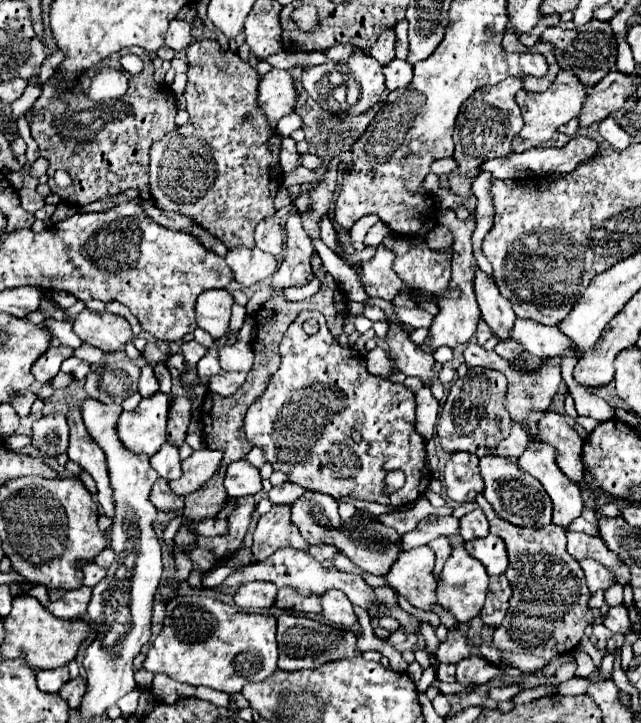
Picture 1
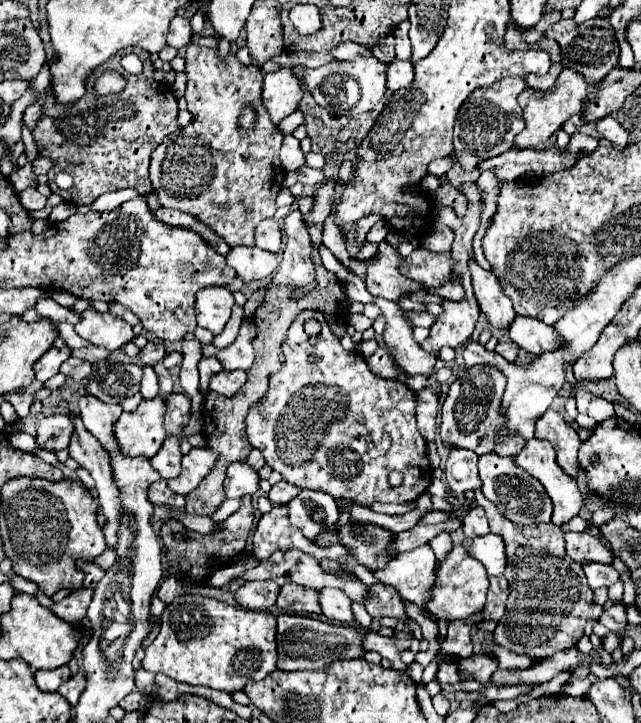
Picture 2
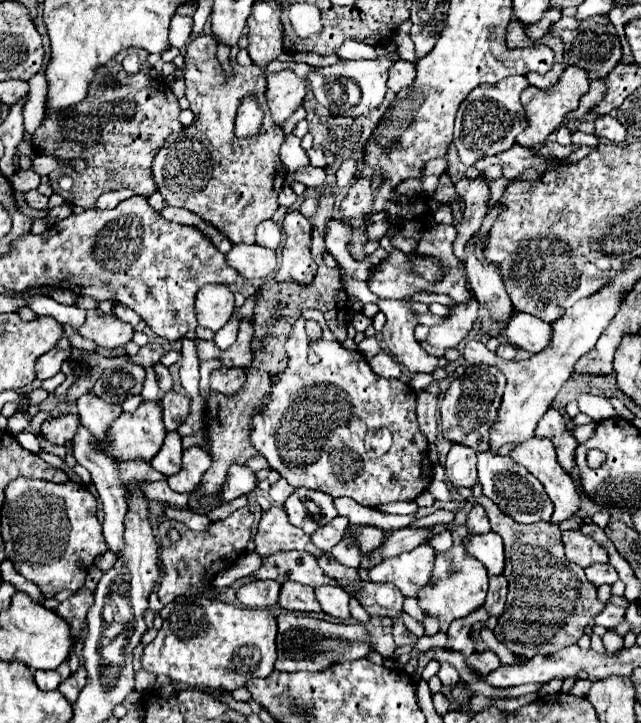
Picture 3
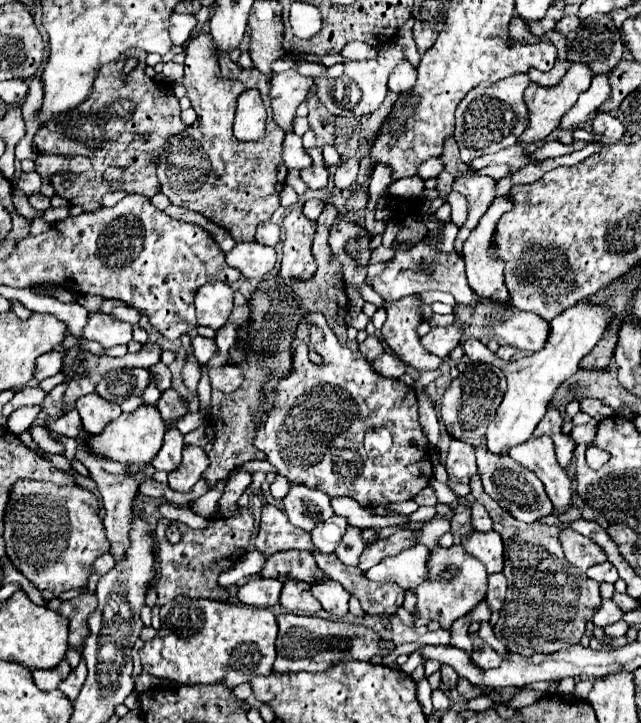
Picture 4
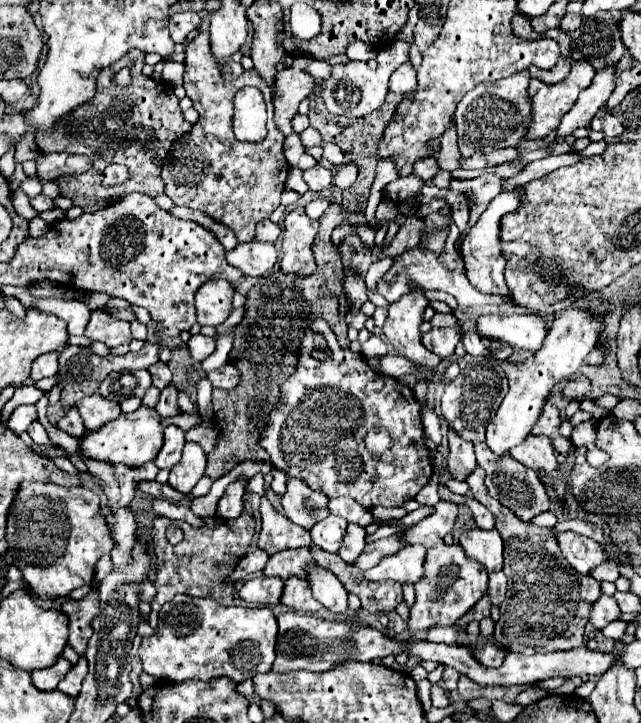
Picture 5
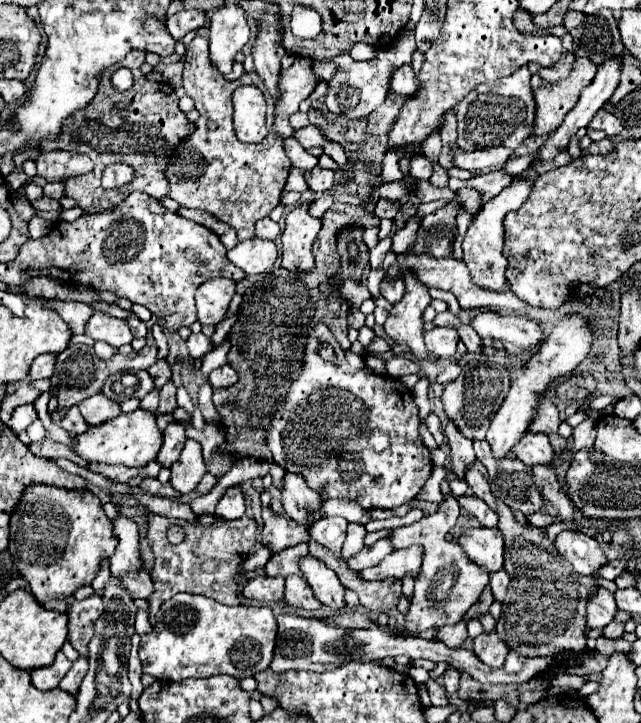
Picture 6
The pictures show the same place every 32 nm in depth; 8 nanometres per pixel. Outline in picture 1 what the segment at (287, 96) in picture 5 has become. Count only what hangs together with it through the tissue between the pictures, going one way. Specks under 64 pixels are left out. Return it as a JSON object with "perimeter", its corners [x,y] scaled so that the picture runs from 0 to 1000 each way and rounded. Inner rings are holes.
{"perimeter":[[[421,97],[406,111],[402,122],[402,144],[418,160],[418,172],[431,177],[434,166],[456,155],[462,141],[462,124],[456,108],[446,97]]]}

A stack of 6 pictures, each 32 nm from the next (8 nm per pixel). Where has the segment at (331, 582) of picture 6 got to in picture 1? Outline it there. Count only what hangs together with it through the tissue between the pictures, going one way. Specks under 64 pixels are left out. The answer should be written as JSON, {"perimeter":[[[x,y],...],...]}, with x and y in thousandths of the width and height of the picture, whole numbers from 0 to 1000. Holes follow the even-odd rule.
{"perimeter":[[[509,819],[502,827],[502,838],[505,838],[505,855],[515,863],[530,863],[530,866],[549,866],[555,863],[555,849],[549,841],[549,833],[534,822],[534,819]]]}

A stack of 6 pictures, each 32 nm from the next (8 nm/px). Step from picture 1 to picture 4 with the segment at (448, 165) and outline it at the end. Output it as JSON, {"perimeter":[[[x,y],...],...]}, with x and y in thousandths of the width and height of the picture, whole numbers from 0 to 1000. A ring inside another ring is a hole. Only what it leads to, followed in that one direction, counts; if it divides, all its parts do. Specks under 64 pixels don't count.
{"perimeter":[[[674,219],[674,221],[665,221],[655,232],[652,232],[652,243],[655,246],[680,246],[686,238],[693,235],[693,227],[686,219]]]}

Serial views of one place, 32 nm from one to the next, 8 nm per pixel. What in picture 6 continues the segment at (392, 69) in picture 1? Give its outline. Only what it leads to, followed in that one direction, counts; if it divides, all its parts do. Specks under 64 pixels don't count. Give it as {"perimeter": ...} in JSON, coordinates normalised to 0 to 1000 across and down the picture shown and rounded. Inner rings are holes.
{"perimeter":[[[640,89],[624,91],[612,102],[612,108],[608,108],[608,124],[615,130],[624,130],[624,133],[643,133],[652,124],[652,116],[649,116],[649,108],[646,108],[646,97],[643,97]]]}

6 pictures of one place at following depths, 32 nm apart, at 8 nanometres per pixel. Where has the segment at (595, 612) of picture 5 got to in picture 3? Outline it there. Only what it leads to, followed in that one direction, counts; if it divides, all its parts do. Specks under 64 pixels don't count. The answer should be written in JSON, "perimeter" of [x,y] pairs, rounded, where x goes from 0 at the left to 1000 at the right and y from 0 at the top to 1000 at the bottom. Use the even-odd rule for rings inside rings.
{"perimeter":[[[945,835],[939,849],[927,855],[930,863],[942,866],[942,869],[961,869],[970,858],[973,858],[973,841],[970,838],[958,838],[958,835]]]}

